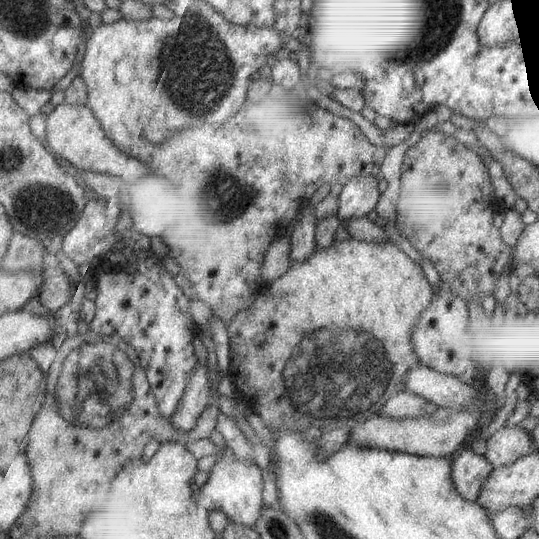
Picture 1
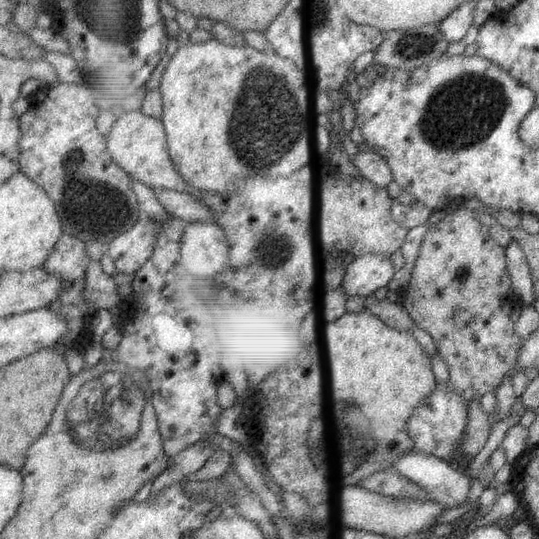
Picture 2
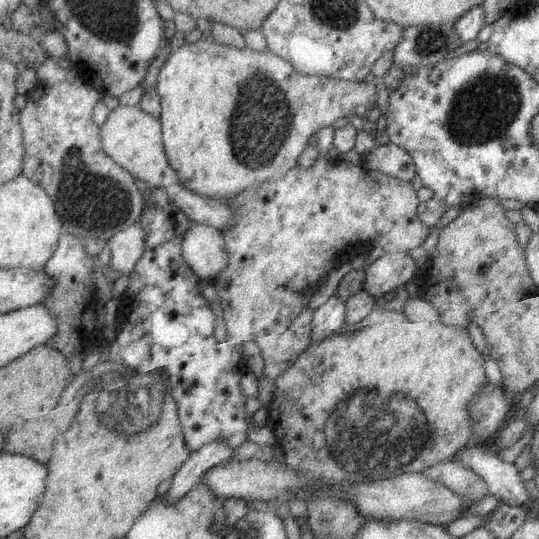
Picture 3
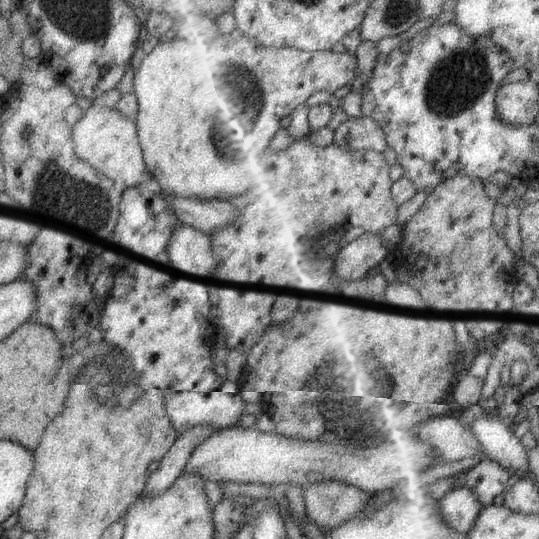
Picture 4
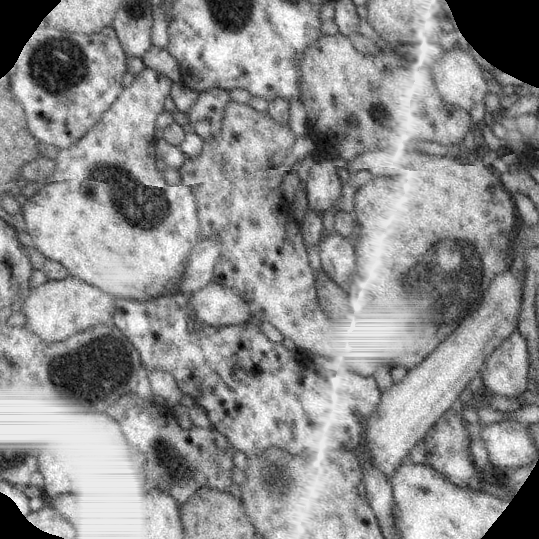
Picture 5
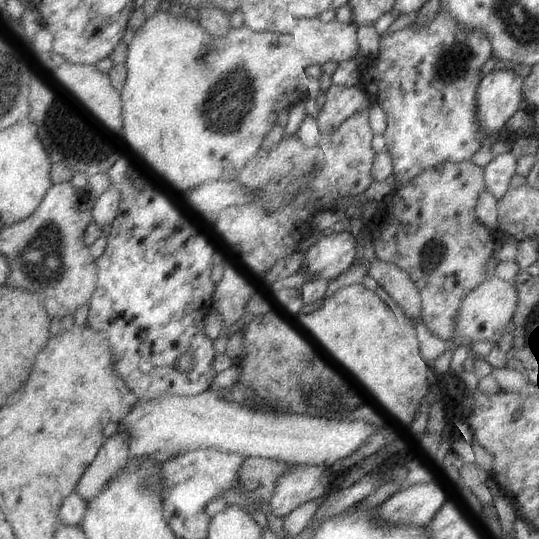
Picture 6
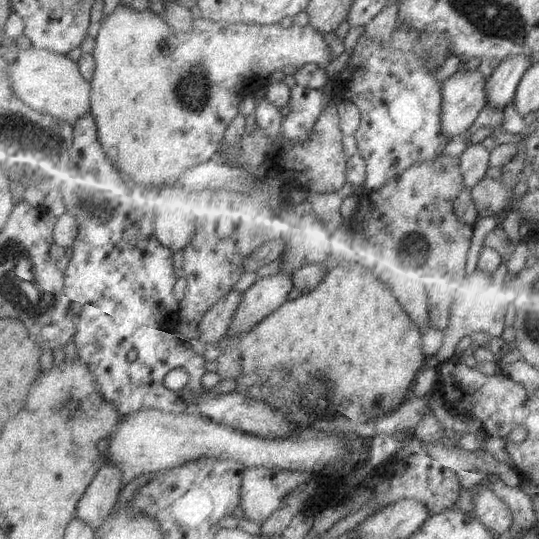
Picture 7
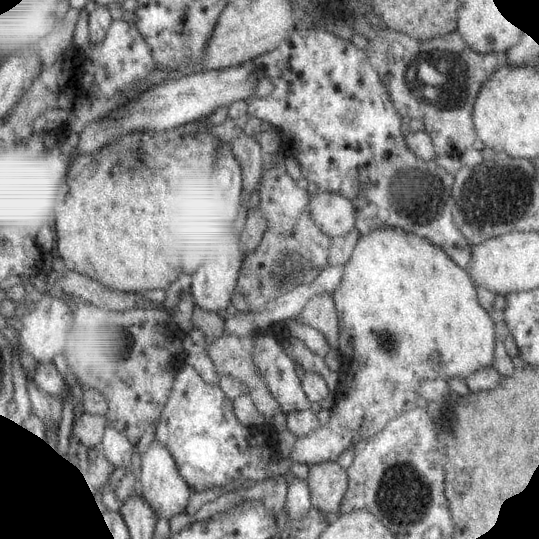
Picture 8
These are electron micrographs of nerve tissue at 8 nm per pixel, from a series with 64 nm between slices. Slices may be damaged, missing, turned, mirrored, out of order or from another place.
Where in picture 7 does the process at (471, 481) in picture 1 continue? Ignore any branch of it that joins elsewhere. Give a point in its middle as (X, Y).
(400, 521)

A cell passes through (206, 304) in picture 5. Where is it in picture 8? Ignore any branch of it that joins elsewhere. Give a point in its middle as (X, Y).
(332, 215)

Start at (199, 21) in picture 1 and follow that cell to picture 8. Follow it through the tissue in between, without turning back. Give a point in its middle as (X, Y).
(406, 314)

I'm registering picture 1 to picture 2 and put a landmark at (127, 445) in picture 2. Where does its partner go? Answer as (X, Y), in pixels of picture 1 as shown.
(122, 414)

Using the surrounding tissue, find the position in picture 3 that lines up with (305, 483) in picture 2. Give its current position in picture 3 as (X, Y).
(318, 472)

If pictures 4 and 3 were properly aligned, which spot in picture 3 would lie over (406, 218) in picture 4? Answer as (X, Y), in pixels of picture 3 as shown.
(432, 240)

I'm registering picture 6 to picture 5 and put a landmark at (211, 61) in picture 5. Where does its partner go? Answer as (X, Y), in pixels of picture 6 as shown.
(390, 77)

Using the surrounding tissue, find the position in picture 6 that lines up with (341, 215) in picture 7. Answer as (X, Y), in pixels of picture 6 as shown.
(363, 218)

